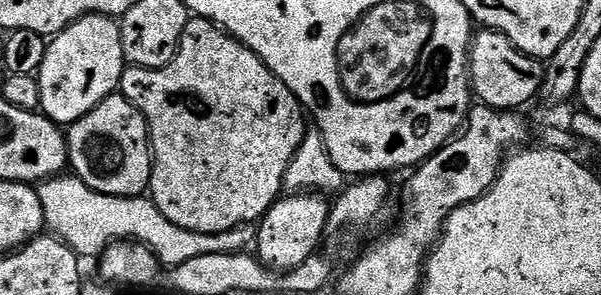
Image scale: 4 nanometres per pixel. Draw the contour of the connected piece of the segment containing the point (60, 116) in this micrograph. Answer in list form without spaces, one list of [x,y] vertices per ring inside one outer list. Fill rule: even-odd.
[[[83,16],[75,20],[46,45],[44,60],[37,73],[42,115],[60,126],[75,124],[118,89],[124,67],[121,34],[112,17]]]

